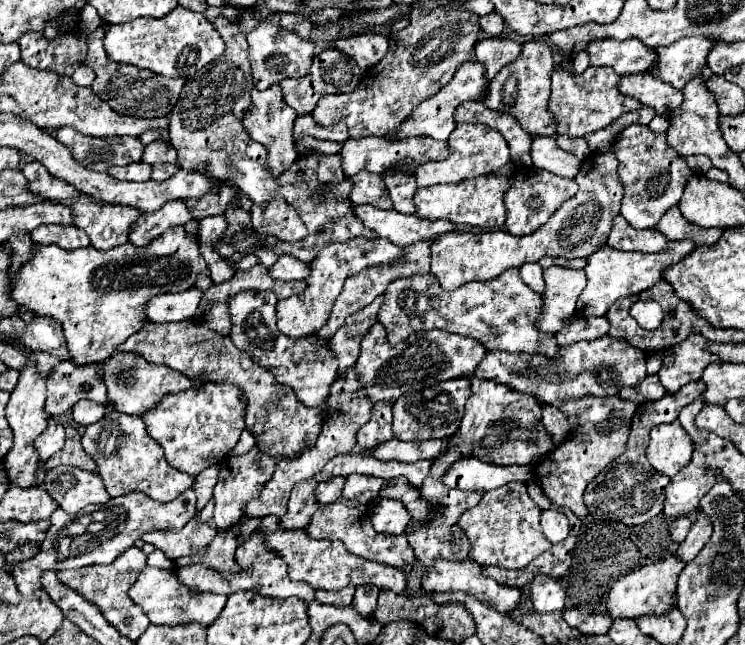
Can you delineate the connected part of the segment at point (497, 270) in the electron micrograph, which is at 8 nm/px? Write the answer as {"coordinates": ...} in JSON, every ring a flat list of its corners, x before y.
{"coordinates":[[590,154,574,180,578,180,578,192,566,200,556,214,550,216,536,232,528,236,514,236,506,230,488,232,446,232,432,244,432,274,444,290,456,290,470,280,492,280,508,268,518,268,526,262,538,262,542,256,564,258,588,258,600,250,610,234,612,220,618,216,622,202,622,182,618,178,616,156]]}

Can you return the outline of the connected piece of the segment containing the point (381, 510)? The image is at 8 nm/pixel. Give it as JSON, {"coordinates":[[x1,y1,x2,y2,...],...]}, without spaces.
{"coordinates":[[380,498,370,508,370,520,378,532,402,534,408,524,408,510,402,506,402,502]]}

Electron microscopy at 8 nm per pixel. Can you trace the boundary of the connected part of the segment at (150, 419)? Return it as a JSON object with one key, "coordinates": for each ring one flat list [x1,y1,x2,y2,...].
{"coordinates":[[206,382,202,388,166,394,152,410,140,416,148,434,160,442,172,468,198,476,204,468,220,462,238,442,244,430,244,394,238,386]]}

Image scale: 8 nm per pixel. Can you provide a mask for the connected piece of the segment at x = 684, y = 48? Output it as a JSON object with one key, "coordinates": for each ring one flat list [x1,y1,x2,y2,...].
{"coordinates":[[680,38,680,42,674,42,672,46,656,48,660,66,654,66,650,72,682,90,688,78,702,72,706,56,714,44,716,40,712,38]]}

